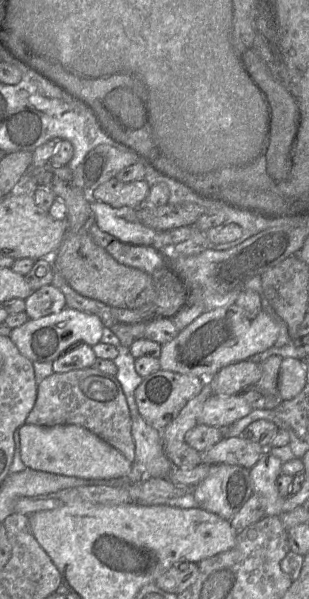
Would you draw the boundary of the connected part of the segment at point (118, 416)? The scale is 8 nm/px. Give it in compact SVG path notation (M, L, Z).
M94 366L53 372L37 384L36 402L26 423L49 427L66 424L83 426L120 451L131 463L135 461L132 419L122 386L115 375Z

